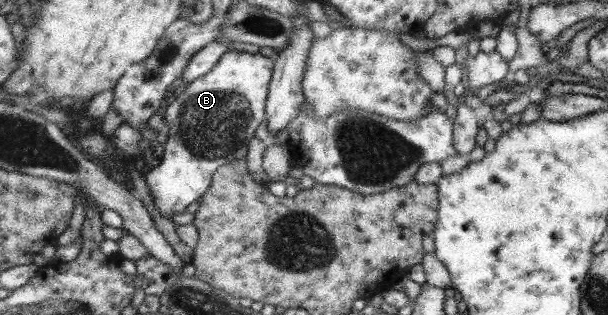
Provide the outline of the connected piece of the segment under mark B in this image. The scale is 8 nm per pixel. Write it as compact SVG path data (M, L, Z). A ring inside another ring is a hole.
M231 49L209 73L188 83L168 104L164 111L168 135L162 159L144 175L153 206L161 217L171 219L183 213L187 204L206 193L215 170L247 154L249 139L266 114L273 72L272 58Z

